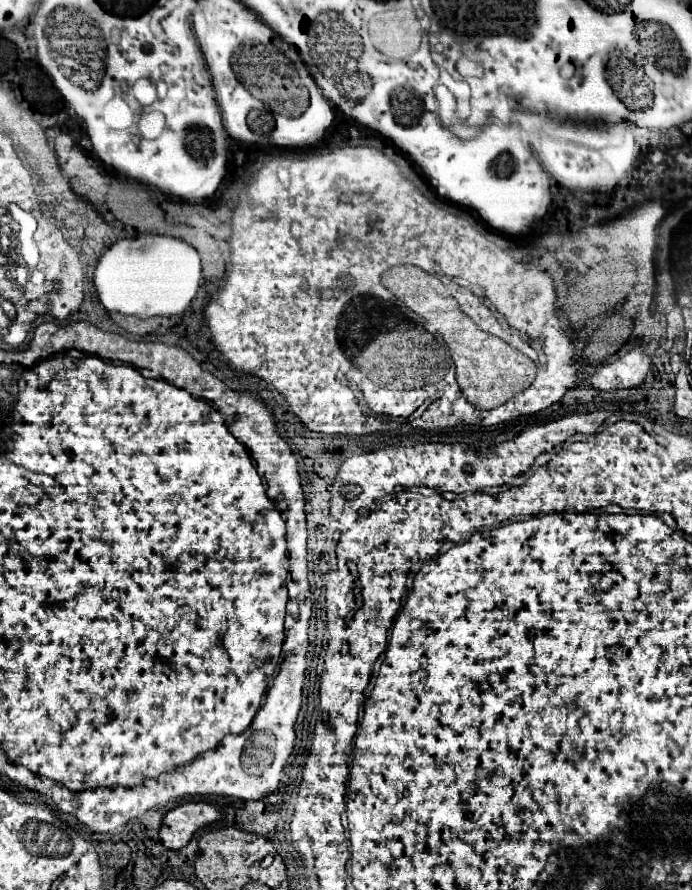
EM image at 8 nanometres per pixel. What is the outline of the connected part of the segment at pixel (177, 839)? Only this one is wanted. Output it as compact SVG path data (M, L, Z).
M184 803L164 815L160 827L160 843L166 849L182 849L200 827L210 825L220 817L222 813L214 805Z

